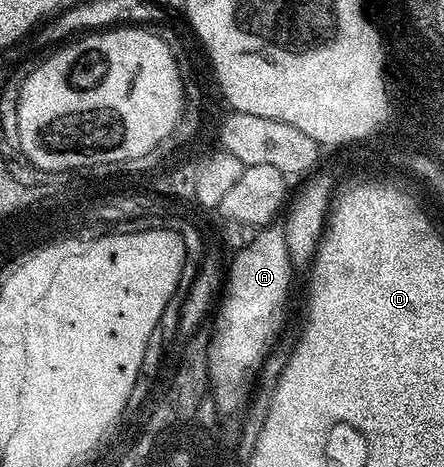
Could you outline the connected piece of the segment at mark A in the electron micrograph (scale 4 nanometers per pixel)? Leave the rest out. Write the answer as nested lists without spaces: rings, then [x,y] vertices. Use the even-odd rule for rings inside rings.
[[[277,223],[258,228],[255,239],[251,240],[247,247],[232,254],[227,265],[227,276],[223,281],[225,298],[220,298],[213,322],[213,335],[209,343],[208,388],[221,415],[242,412],[250,396],[249,384],[252,383],[257,368],[264,363],[265,356],[268,355],[269,348],[272,347],[273,340],[276,339],[277,332],[285,321],[285,304],[289,301],[289,284],[293,281],[293,272],[295,272],[295,266],[289,257],[285,231]]]

